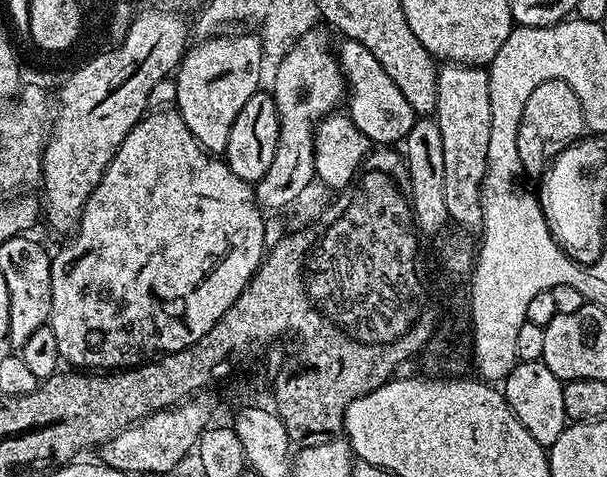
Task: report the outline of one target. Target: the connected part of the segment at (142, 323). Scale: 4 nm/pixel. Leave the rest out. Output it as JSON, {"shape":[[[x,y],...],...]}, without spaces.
{"shape":[[[176,109],[153,111],[143,115],[140,122],[130,130],[128,137],[124,137],[92,197],[88,197],[76,230],[63,242],[67,243],[58,252],[53,252],[50,261],[52,309],[48,326],[52,333],[56,333],[56,342],[60,344],[63,360],[67,364],[70,362],[74,369],[129,369],[139,366],[147,357],[183,351],[188,345],[200,341],[200,337],[204,337],[204,333],[208,333],[208,329],[212,329],[212,325],[216,325],[216,321],[224,317],[236,297],[240,297],[242,290],[250,285],[250,279],[262,264],[268,247],[266,223],[262,220],[264,211],[258,206],[252,184],[236,177],[236,173],[232,173],[230,166],[221,158],[205,151],[196,141],[196,137],[192,137],[188,125],[184,125],[184,117],[180,117]]]}

